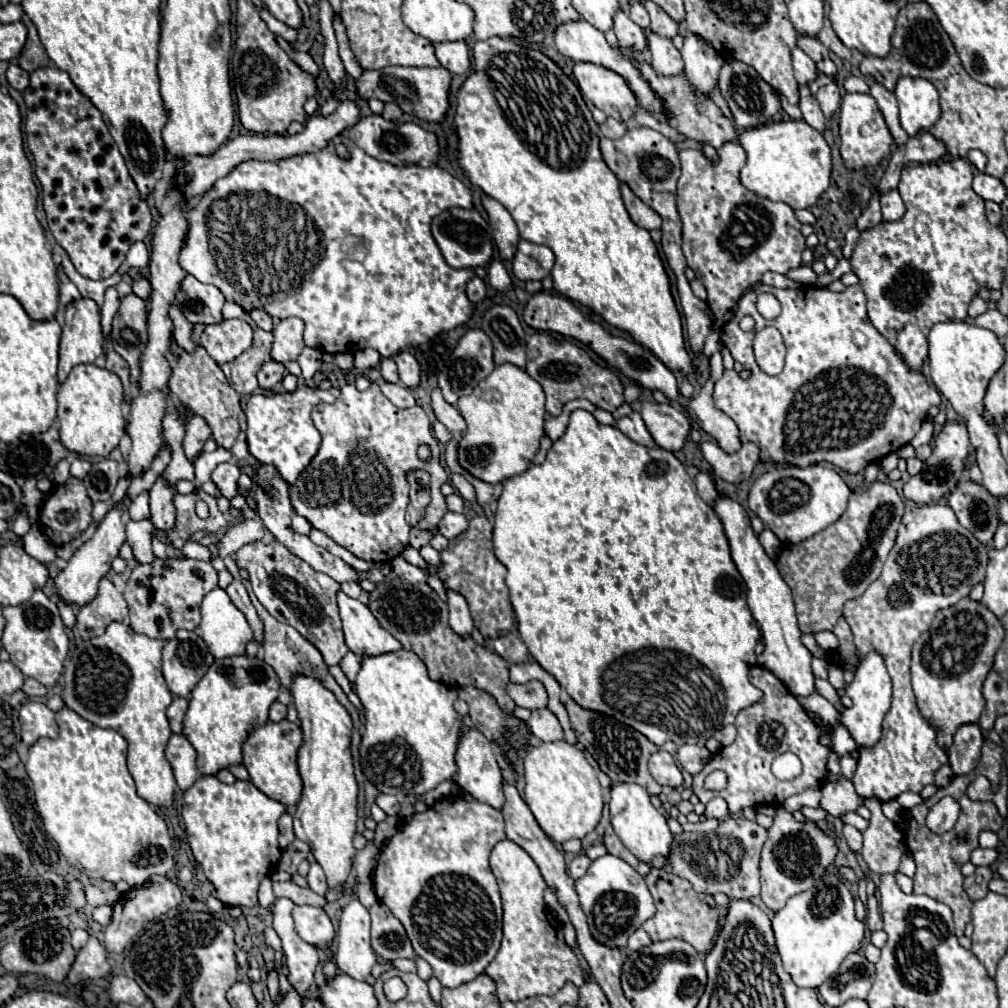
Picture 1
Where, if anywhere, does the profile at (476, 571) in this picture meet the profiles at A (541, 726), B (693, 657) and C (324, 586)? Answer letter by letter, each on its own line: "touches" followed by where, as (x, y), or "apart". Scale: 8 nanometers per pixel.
A: apart
B: touches (505, 575)
C: apart

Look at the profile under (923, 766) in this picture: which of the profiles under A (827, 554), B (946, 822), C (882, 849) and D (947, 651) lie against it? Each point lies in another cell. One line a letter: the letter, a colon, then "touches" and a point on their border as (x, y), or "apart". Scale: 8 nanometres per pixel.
A: touches (881, 568)
B: apart
C: touches (873, 798)
D: touches (910, 676)

